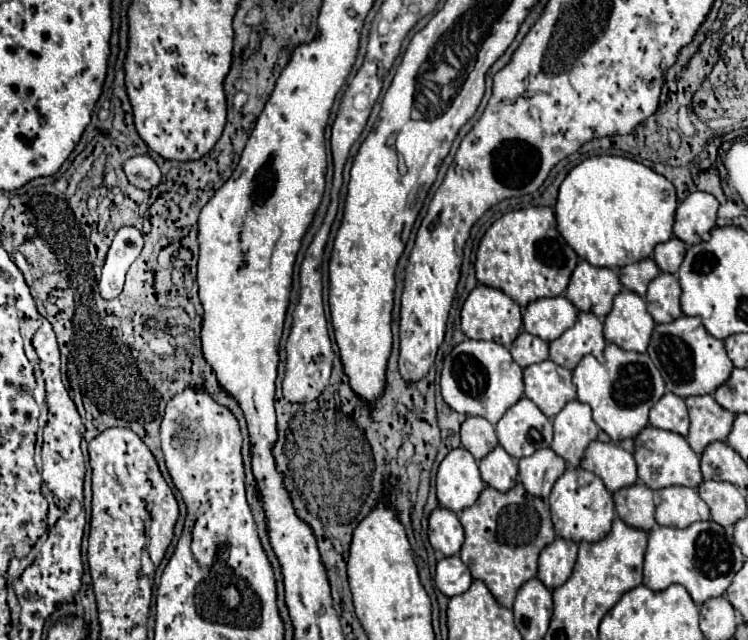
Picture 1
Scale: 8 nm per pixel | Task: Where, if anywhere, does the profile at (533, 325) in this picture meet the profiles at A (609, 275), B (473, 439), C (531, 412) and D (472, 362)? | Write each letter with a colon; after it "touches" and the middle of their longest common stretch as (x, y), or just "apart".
A: touches (571, 302)
B: apart
C: apart
D: apart

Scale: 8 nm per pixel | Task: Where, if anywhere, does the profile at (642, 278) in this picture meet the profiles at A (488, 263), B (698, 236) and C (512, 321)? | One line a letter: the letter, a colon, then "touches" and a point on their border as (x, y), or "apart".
A: apart
B: apart
C: apart

